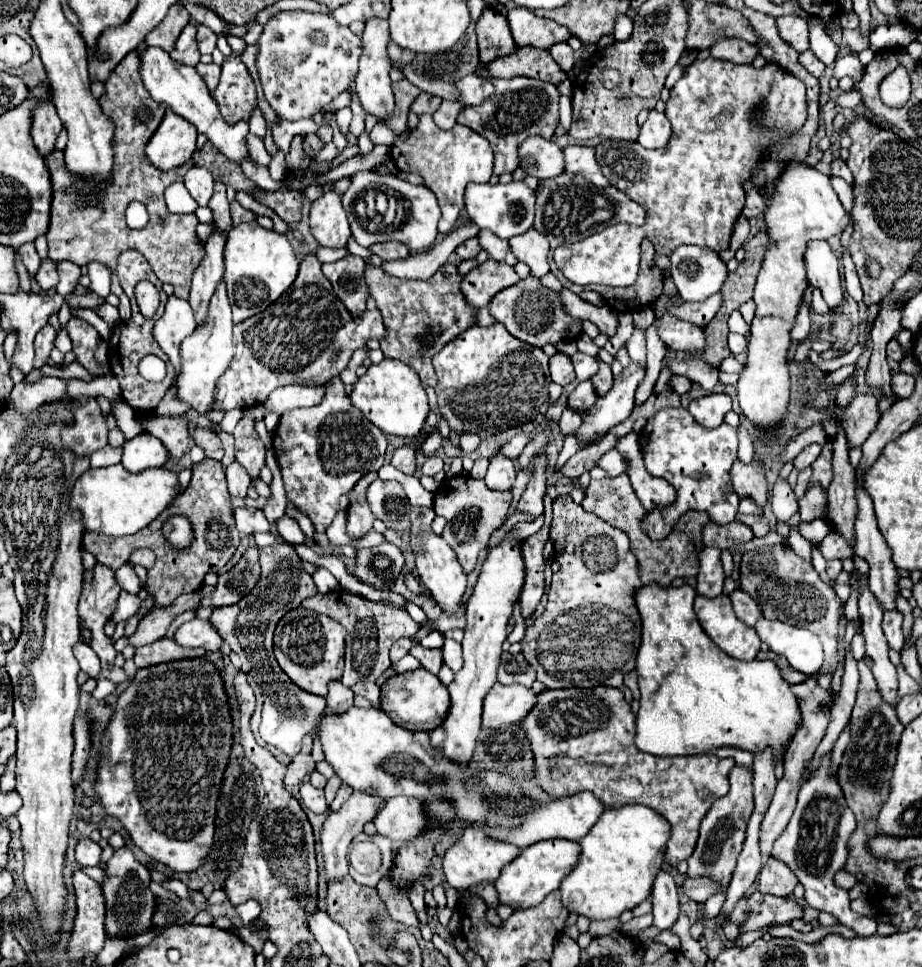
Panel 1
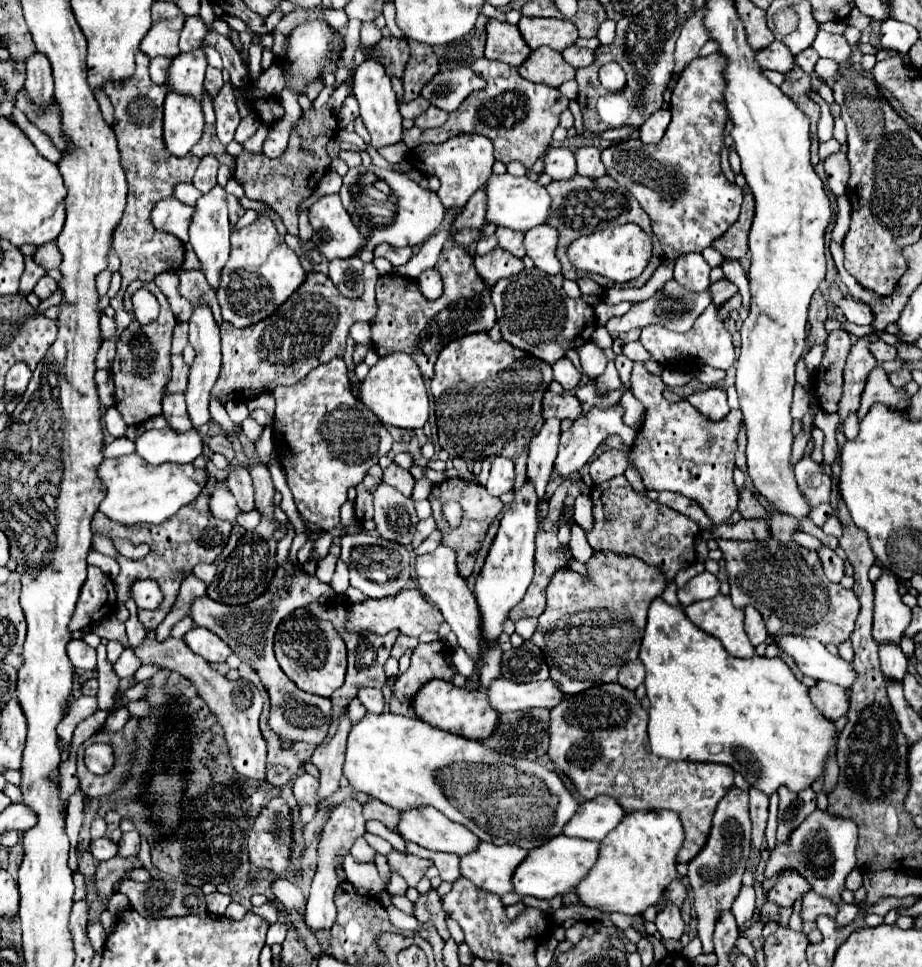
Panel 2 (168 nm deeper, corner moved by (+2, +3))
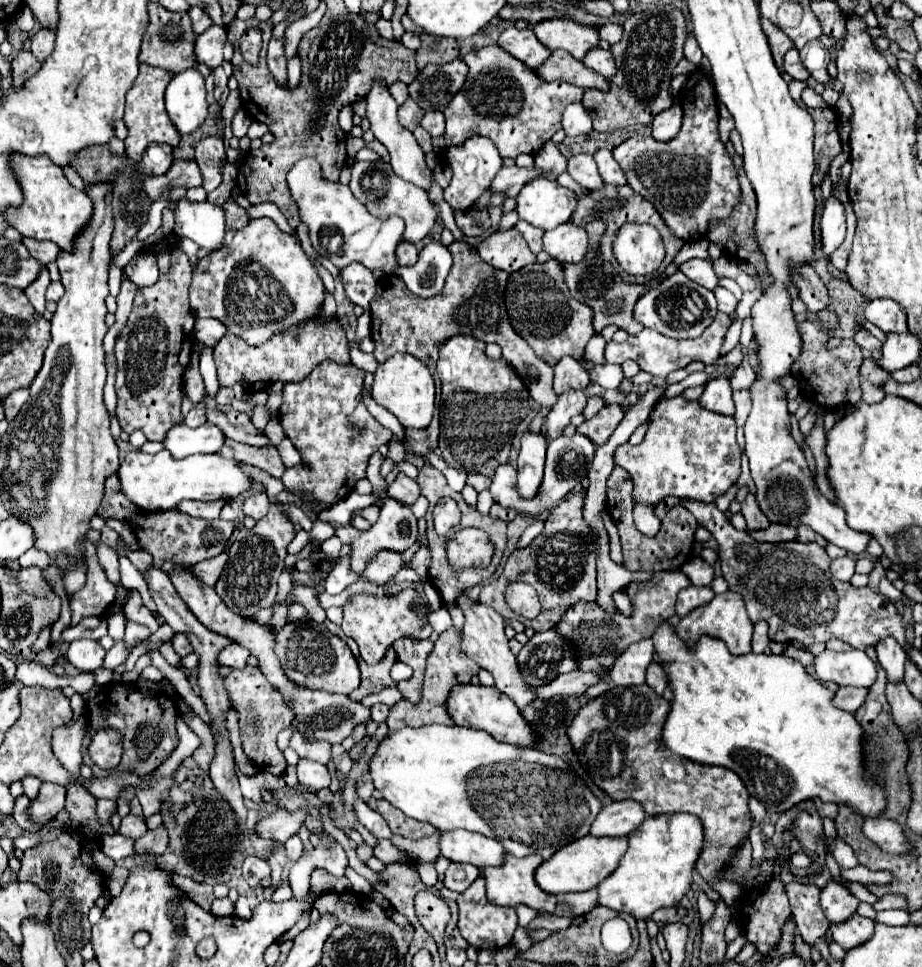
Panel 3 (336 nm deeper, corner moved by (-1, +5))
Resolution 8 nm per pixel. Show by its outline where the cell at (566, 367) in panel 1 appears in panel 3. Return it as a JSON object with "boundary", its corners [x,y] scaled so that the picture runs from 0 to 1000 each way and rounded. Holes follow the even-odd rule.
{"boundary":[[[613,368],[604,378],[602,378],[602,393],[600,393],[600,403],[604,407],[611,407],[615,403],[634,403],[637,397],[641,395],[637,383],[619,368]]]}

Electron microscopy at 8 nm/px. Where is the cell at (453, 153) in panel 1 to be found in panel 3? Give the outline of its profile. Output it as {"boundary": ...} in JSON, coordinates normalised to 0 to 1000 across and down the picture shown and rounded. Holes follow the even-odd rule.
{"boundary":[[[513,141],[511,145],[507,145],[500,151],[491,151],[485,153],[485,157],[480,159],[480,165],[489,172],[491,176],[491,186],[487,190],[487,194],[483,194],[483,207],[489,211],[489,215],[498,215],[498,217],[507,217],[509,213],[513,213],[520,203],[530,196],[533,186],[537,184],[537,180],[541,178],[541,174],[546,172],[546,165],[537,153],[537,149],[533,149],[533,145],[528,145],[526,141]]]}

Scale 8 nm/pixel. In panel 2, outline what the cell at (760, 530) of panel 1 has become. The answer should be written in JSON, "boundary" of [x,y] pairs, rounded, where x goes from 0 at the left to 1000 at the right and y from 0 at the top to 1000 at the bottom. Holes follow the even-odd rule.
{"boundary":[[[839,529],[839,532],[835,532],[833,536],[829,536],[831,538],[831,542],[835,544],[835,554],[839,556],[839,558],[846,558],[846,560],[855,560],[857,558],[857,554],[859,554],[859,550],[863,548],[863,544],[866,544],[866,538],[863,536],[859,536],[859,534],[850,534],[850,532],[846,532],[846,529]]]}

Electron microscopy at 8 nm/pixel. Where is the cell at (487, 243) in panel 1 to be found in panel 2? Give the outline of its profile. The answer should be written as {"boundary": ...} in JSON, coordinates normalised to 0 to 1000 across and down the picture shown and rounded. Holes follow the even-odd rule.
{"boundary":[[[538,236],[538,246],[540,246],[540,254],[544,259],[551,259],[555,265],[560,267],[568,267],[568,254],[566,254],[566,240],[557,240],[557,238],[549,238],[549,236]]]}

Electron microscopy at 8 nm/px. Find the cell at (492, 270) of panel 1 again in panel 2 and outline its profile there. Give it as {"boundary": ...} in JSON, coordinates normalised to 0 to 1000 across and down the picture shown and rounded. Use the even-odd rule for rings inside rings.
{"boundary":[[[540,254],[534,261],[525,263],[525,265],[516,265],[514,275],[516,275],[516,281],[521,283],[521,287],[525,287],[527,296],[531,296],[531,298],[540,290],[553,287],[553,285],[562,283],[568,277],[564,267],[557,267],[555,263],[551,263],[549,259],[540,256]]]}

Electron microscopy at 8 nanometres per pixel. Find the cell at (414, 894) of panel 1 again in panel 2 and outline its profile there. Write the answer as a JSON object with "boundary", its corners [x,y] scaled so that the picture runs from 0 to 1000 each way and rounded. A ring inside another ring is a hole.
{"boundary":[[[425,879],[421,883],[421,893],[425,900],[432,900],[436,904],[436,908],[443,912],[443,916],[449,918],[456,912],[456,908],[460,906],[460,900],[466,896],[466,889],[458,889],[453,885],[434,883],[434,881]]]}

